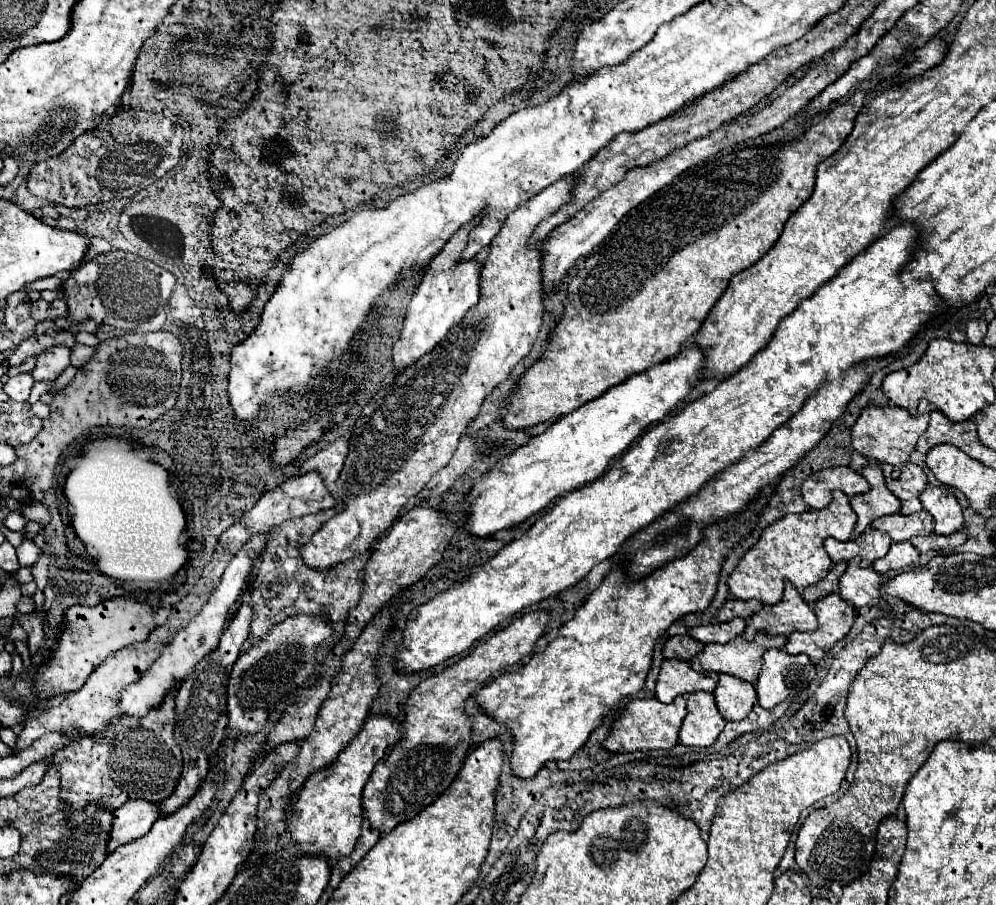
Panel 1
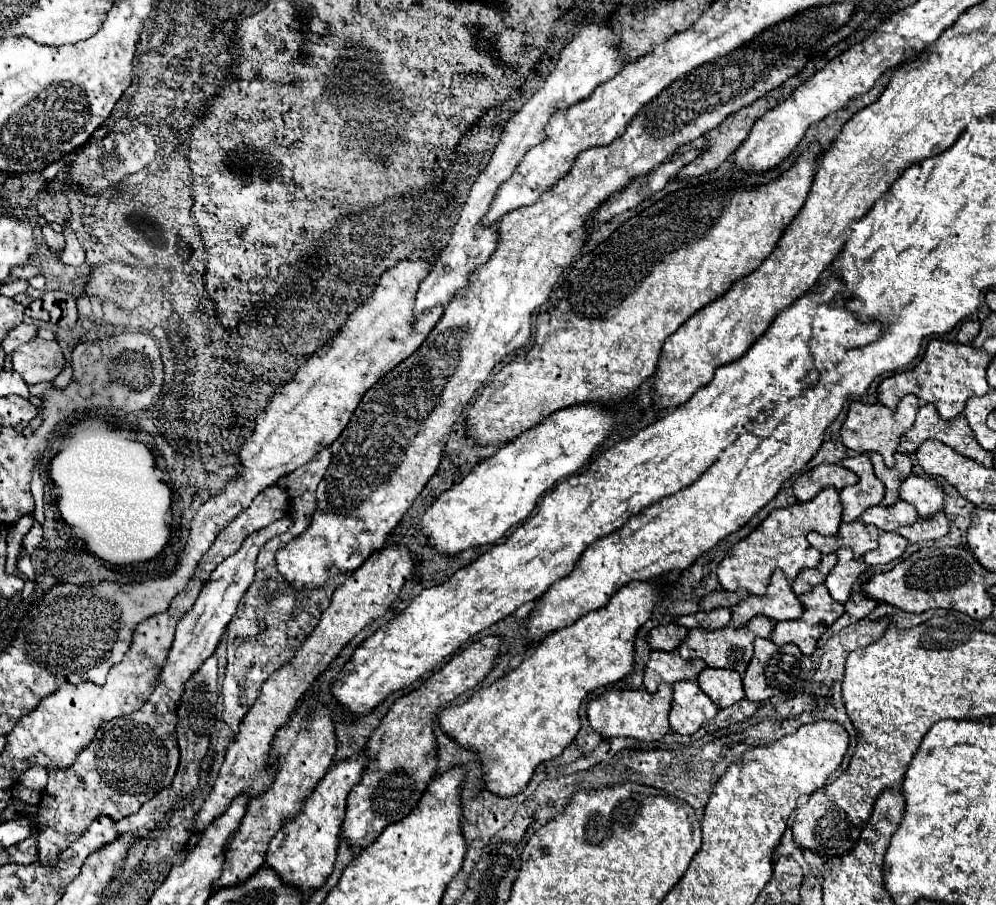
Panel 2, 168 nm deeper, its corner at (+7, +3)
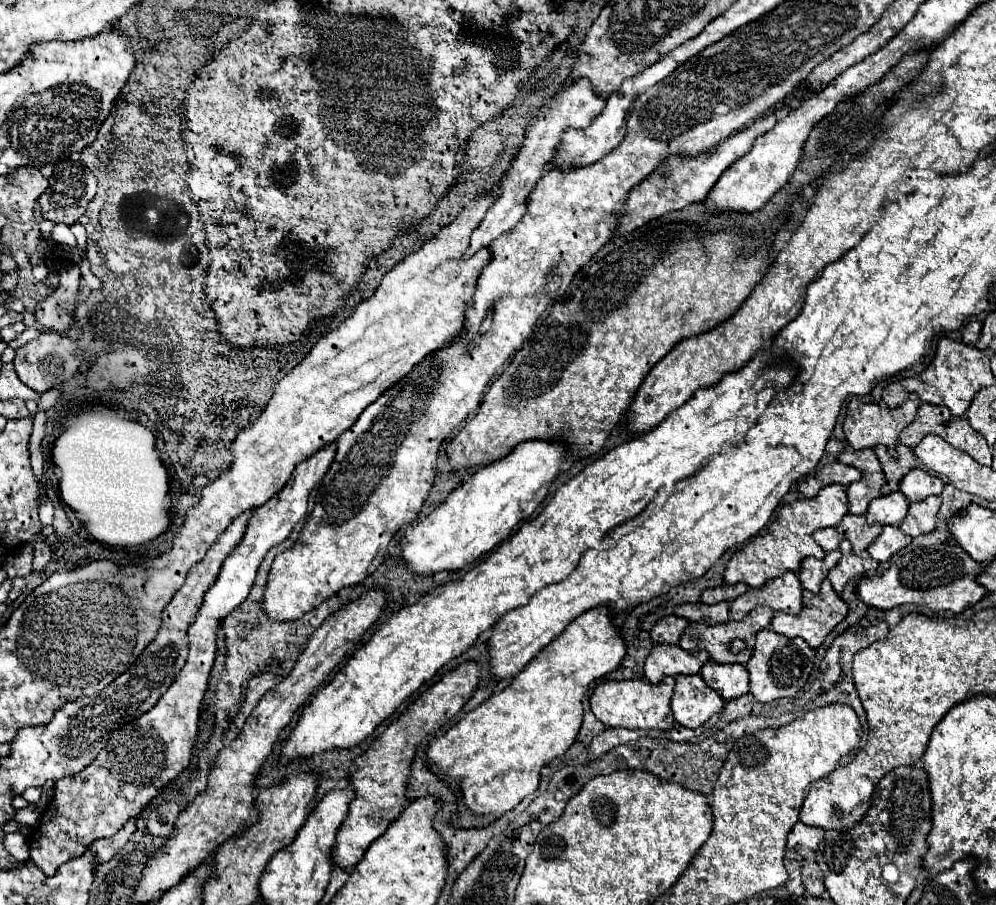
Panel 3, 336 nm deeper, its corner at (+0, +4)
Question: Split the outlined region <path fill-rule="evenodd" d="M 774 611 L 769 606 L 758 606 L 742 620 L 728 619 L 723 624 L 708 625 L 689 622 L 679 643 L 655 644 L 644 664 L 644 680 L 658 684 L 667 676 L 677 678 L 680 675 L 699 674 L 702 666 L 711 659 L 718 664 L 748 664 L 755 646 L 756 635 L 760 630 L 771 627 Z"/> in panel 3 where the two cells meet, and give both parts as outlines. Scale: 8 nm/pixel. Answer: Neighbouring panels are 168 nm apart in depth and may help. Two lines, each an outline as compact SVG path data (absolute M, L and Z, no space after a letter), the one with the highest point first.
M758 606L742 620L728 619L723 624L708 625L705 623L689 622L679 640L679 646L686 652L705 650L710 659L718 664L748 664L755 646L756 635L760 630L771 627L774 611L769 606Z
M655 644L645 660L644 680L658 684L667 676L696 675L710 660L705 650L686 652L679 644Z

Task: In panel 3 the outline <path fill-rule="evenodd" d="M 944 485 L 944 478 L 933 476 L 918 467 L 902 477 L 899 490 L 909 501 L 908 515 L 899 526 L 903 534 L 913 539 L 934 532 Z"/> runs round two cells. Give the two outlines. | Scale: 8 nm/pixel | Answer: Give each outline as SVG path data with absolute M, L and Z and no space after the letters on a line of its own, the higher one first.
M914 467L902 477L899 490L903 492L909 503L919 502L928 496L940 496L944 489L944 478L933 476L923 469Z
M928 496L922 501L909 503L908 515L899 526L902 533L913 539L934 532L940 505L940 496Z

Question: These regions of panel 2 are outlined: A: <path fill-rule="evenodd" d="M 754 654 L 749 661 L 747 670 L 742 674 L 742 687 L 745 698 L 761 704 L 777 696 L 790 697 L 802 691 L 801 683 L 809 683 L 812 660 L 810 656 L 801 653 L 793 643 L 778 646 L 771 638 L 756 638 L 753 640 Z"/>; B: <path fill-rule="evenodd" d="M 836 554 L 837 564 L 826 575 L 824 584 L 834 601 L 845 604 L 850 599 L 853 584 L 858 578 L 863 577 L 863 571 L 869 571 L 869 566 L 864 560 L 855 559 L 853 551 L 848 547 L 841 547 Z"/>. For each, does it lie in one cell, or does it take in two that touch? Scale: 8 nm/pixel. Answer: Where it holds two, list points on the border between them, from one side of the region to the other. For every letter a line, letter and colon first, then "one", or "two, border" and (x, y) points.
A: one
B: one

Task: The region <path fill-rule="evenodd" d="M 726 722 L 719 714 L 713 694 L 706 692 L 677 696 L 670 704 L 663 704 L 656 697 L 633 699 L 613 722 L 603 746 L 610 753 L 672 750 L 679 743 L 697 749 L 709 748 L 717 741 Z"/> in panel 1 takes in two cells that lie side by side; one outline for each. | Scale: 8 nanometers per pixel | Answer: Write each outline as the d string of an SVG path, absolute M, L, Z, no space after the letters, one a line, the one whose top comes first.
M688 694L686 709L687 713L680 728L679 743L697 749L709 748L717 741L727 722L720 716L713 694Z
M685 695L677 696L670 704L663 704L656 697L633 699L613 722L610 735L604 740L603 746L610 753L672 750L679 744L680 728L686 713Z

